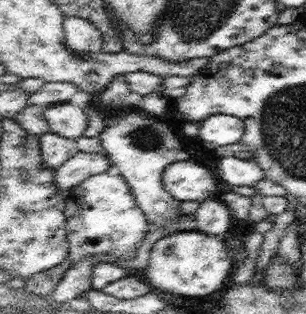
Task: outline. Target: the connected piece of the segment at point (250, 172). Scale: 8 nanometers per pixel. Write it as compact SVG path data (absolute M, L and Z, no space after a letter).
M225 157L219 164L220 173L227 185L248 186L256 188L268 178L265 169L254 158L239 159L239 157Z

